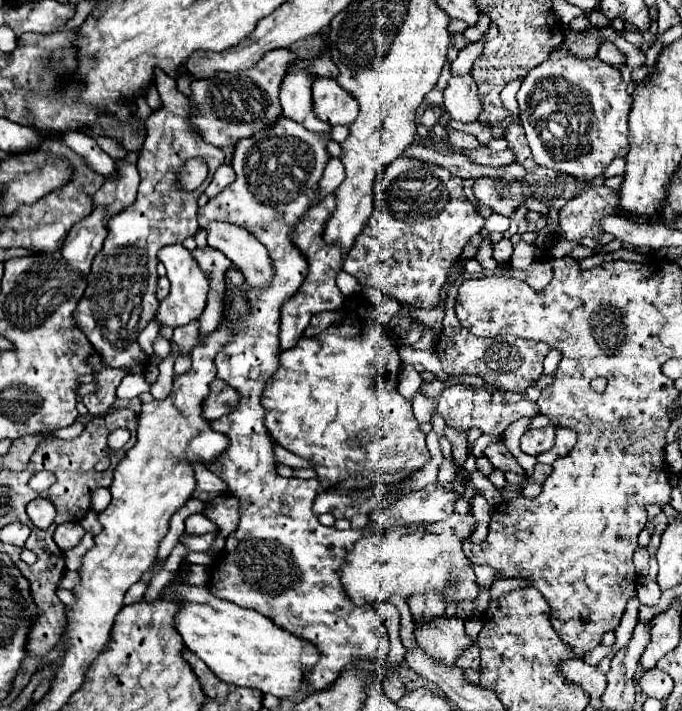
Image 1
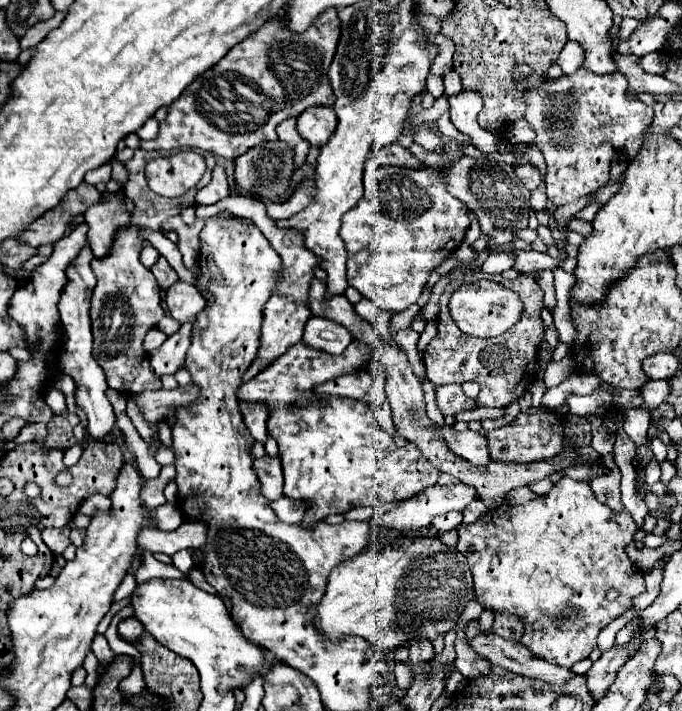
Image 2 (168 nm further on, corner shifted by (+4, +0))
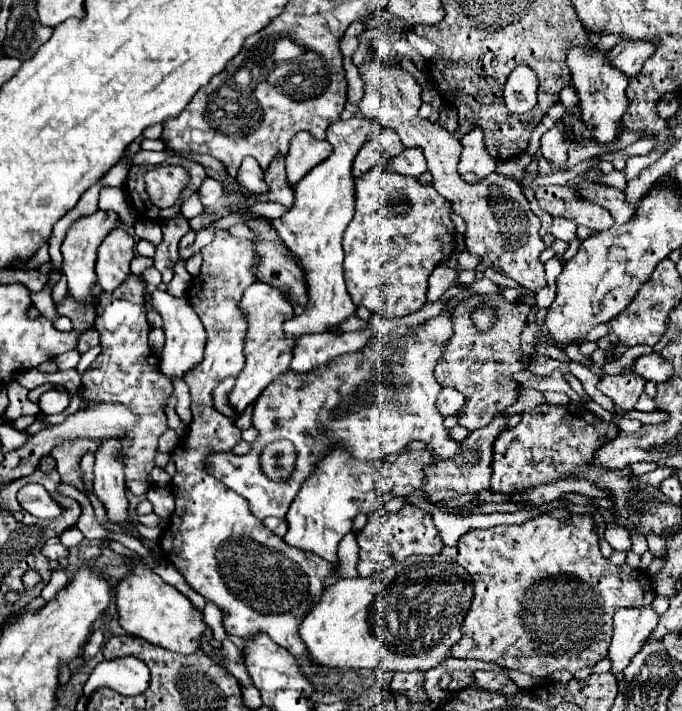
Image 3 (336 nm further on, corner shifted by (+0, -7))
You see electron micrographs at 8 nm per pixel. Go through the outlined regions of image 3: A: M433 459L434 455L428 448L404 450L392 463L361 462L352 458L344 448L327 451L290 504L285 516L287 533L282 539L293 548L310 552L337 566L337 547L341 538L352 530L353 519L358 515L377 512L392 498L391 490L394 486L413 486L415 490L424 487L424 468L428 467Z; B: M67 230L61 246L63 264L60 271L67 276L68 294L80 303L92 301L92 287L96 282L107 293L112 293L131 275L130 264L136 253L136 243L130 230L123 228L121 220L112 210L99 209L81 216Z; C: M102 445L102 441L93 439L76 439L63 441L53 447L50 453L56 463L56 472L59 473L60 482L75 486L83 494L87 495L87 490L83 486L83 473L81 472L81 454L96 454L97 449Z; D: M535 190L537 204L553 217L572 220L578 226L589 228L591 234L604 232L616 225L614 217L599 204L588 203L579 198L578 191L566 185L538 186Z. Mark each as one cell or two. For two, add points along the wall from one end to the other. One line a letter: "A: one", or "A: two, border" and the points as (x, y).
A: one
B: two, border (122, 227), (115, 227), (96, 248), (94, 271), (97, 281)
C: one
D: one

